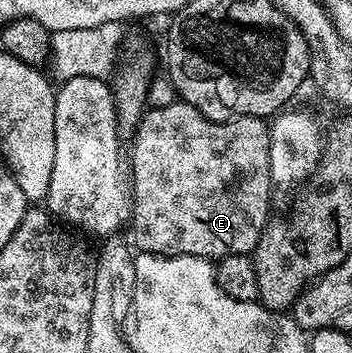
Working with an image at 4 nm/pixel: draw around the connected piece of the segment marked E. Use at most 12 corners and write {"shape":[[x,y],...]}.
{"shape":[[150,107],[131,133],[133,240],[252,253],[269,124]]}

